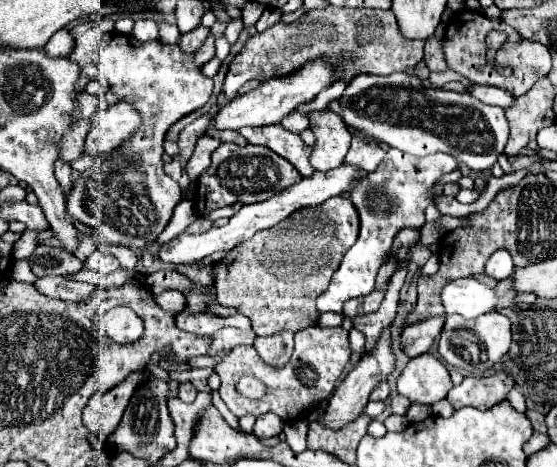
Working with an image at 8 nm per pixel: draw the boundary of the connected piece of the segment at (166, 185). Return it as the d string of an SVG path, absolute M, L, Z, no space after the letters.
M82 21L70 29L76 47L70 55L70 61L78 63L82 73L74 83L74 91L84 91L88 81L96 76L103 76L103 88L110 88L110 91L120 99L138 109L142 115L142 125L134 133L134 137L122 145L122 149L114 149L108 157L98 157L96 165L92 169L82 171L74 177L72 189L66 195L66 207L72 219L100 231L104 239L112 245L124 245L132 249L144 249L148 247L168 225L174 207L180 203L182 193L176 181L172 181L162 171L162 153L164 153L164 135L170 125L174 125L184 115L192 113L194 109L200 109L206 105L206 101L212 95L212 79L202 75L202 65L215 55L215 38L212 33L206 37L202 49L194 57L190 53L182 53L178 45L166 45L162 41L138 41L134 35L122 35L122 33L104 33L98 36L98 23L94 21Z

